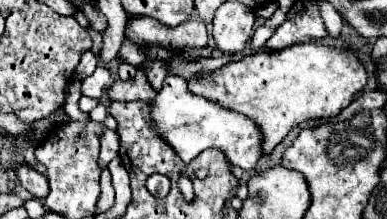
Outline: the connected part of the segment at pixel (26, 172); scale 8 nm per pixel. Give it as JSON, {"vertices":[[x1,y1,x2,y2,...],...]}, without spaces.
{"vertices":[[20,166,20,168,16,170,16,174,18,174,20,186,26,188,32,196,42,198,42,196,48,194,48,180,46,180,40,172,32,170,30,166]]}

